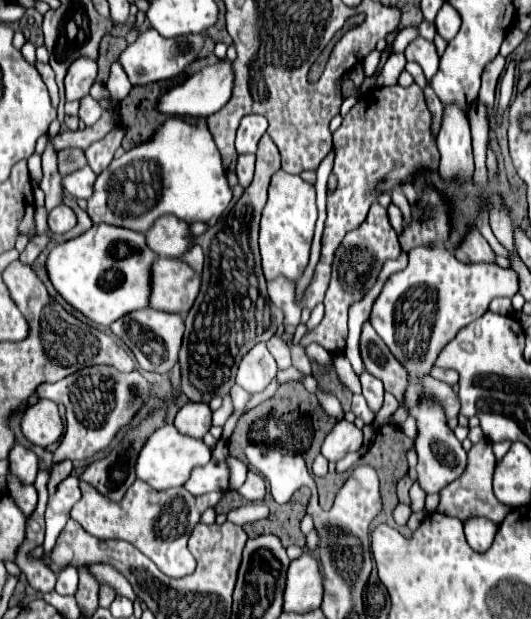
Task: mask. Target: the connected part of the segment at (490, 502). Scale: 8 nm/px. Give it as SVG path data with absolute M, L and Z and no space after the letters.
M482 438L478 444L472 446L472 450L468 452L468 466L464 470L464 474L454 480L452 484L448 484L446 488L442 488L440 492L440 504L438 504L438 512L444 516L454 516L462 522L466 522L470 516L482 516L492 520L494 524L500 524L500 520L512 510L509 506L504 506L502 502L496 500L494 492L492 492L492 474L494 474L494 466L496 466L496 458L492 452L492 442Z

